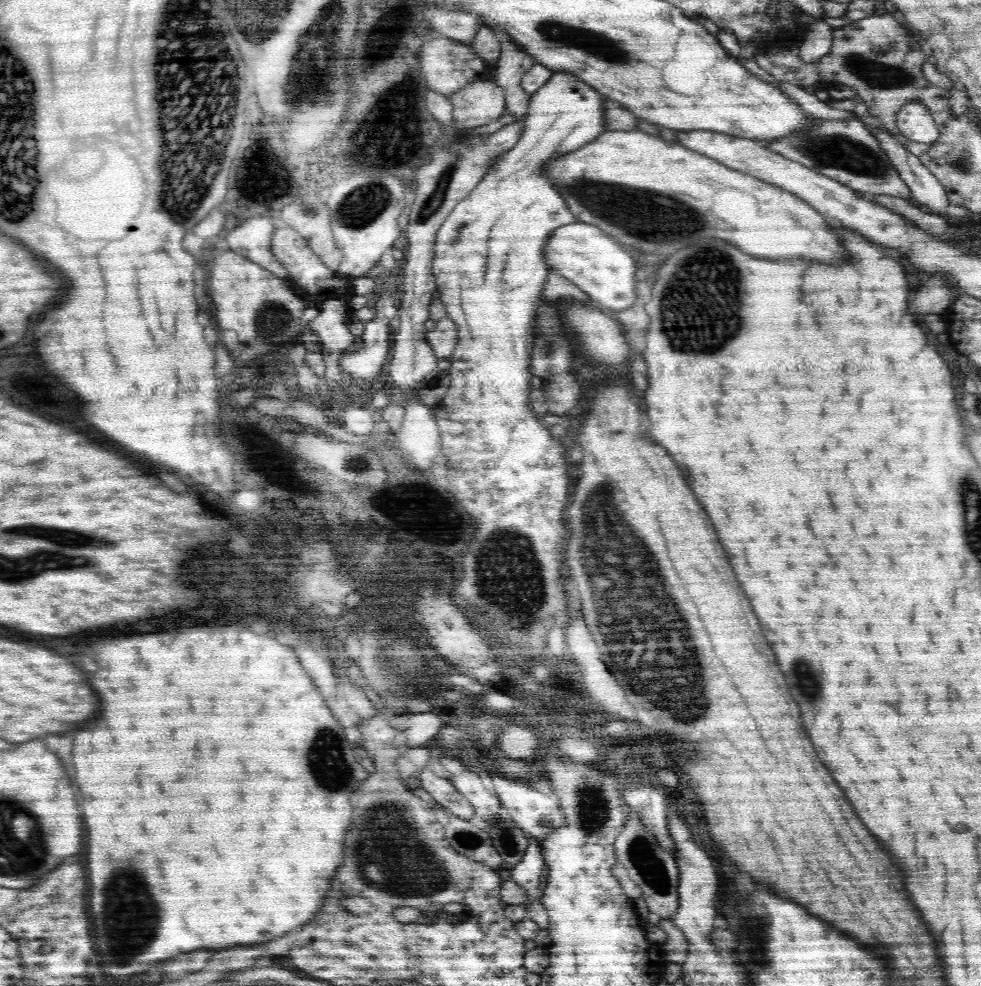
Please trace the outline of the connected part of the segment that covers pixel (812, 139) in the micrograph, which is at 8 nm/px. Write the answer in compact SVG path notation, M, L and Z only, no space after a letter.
M813 119L808 126L810 132L790 136L780 142L764 144L772 151L796 161L806 168L826 175L865 195L886 194L898 198L909 198L910 189L892 166L879 142L869 133L864 121L824 121Z

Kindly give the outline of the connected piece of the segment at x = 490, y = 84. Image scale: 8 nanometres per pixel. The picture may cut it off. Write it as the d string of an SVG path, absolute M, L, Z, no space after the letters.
M490 78L467 84L448 97L452 101L453 126L484 126L500 118L505 110L504 89Z

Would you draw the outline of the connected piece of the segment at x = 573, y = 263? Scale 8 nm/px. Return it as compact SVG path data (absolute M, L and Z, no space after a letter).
M580 221L570 222L556 228L544 246L544 261L546 261L546 267L550 269L550 272L555 271L570 280L581 291L587 293L589 298L601 304L604 310L609 309L613 314L630 309L637 302L635 274L636 268L639 266L638 262L634 262L634 260L638 260L638 258L630 256L628 250L622 248L621 243L616 242L611 236L602 234L602 231L598 230L596 226Z

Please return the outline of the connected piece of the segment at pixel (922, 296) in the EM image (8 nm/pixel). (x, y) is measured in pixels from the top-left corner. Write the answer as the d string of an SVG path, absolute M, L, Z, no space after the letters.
M935 275L928 278L924 288L918 290L908 302L908 310L914 316L914 320L920 320L918 316L926 316L926 314L945 314L952 306L956 295L956 291L950 286L950 280L946 277Z

